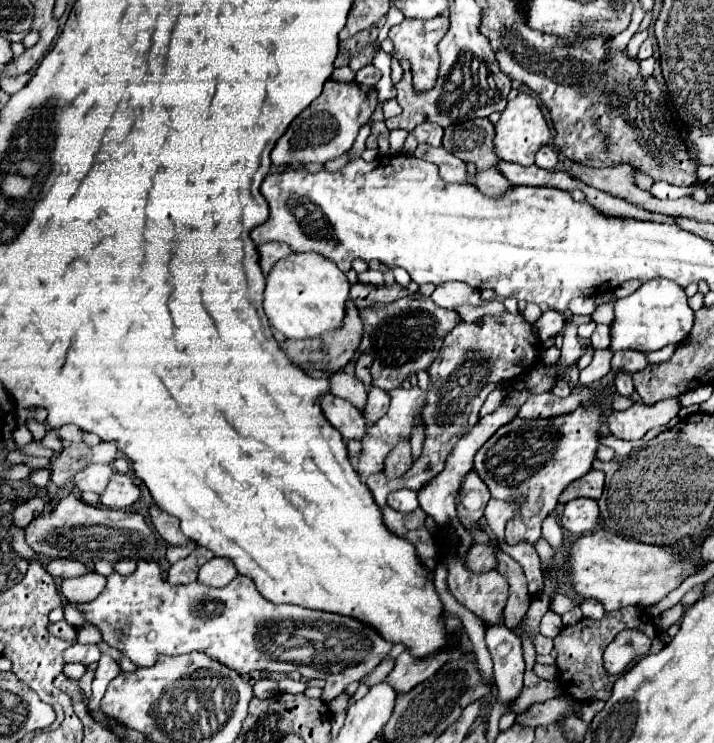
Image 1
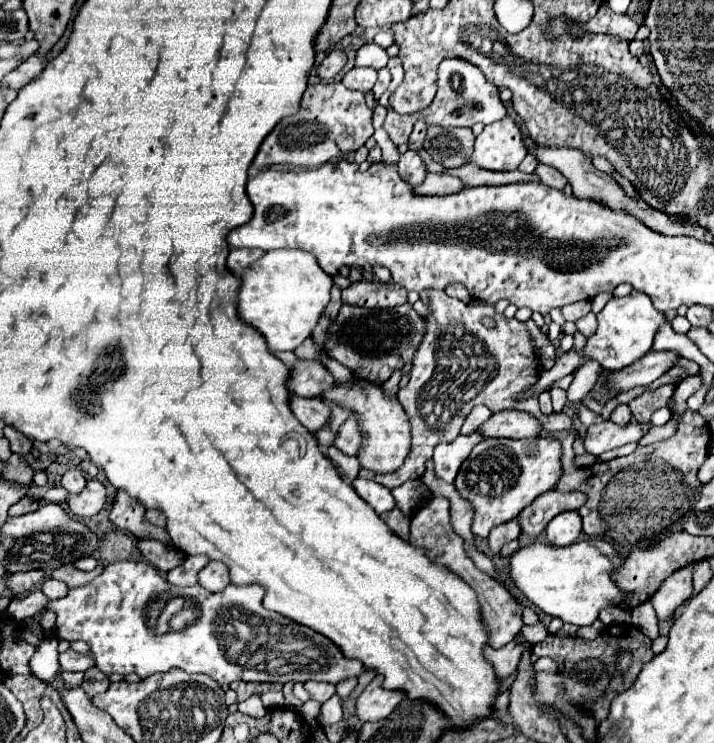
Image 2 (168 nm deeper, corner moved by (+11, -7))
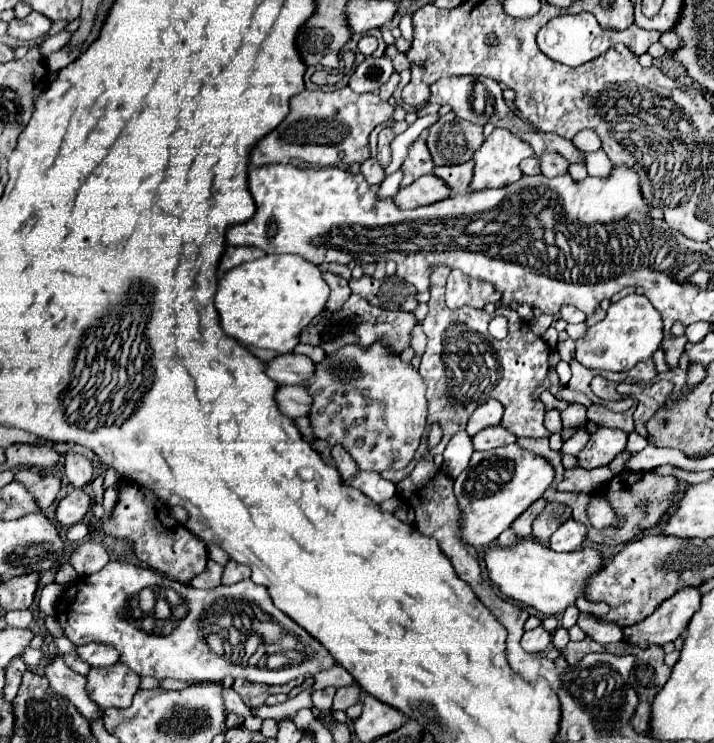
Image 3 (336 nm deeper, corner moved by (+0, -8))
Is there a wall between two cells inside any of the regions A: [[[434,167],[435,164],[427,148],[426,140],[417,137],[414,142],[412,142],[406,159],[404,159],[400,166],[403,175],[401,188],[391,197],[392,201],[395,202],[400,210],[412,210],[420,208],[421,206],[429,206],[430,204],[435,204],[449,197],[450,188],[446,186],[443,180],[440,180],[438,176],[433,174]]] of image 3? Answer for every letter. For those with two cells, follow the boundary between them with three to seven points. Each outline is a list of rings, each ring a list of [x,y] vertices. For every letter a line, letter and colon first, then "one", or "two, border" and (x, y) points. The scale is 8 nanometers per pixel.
A: two, border (432, 173), (422, 175), (412, 183), (401, 187)

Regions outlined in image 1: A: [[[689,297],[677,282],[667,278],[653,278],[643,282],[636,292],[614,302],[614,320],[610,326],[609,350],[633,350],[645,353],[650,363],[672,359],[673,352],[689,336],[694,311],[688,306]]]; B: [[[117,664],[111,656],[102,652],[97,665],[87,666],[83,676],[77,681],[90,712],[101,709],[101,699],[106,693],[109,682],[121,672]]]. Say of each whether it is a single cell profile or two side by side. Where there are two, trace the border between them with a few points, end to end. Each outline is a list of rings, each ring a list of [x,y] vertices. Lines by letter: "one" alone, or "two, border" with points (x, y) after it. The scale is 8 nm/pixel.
A: two, border (680, 343), (666, 344), (660, 349), (645, 353)
B: two, border (96, 666), (90, 685), (91, 695), (87, 700)

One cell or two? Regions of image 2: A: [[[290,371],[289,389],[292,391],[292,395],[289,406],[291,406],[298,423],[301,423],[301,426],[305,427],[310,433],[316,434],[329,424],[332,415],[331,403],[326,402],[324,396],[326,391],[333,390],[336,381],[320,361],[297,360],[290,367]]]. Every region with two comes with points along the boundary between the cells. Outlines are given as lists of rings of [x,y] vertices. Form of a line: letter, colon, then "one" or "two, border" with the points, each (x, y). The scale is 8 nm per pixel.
A: two, border (292, 394), (308, 396), (323, 398)

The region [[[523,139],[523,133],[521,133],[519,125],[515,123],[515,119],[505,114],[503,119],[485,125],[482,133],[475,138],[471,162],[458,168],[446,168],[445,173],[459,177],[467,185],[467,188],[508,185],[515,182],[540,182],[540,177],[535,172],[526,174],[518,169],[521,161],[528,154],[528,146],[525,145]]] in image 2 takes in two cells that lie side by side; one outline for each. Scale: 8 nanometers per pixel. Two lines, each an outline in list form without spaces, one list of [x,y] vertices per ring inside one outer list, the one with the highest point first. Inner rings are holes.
[[[505,114],[503,119],[485,125],[475,138],[471,162],[480,169],[514,171],[528,154],[528,146],[523,139],[515,119]]]
[[[473,162],[458,168],[446,168],[445,173],[459,177],[467,185],[467,188],[473,186],[508,185],[515,182],[540,182],[540,177],[535,172],[526,174],[519,171],[519,169],[509,172],[490,171],[488,169],[480,169]]]

